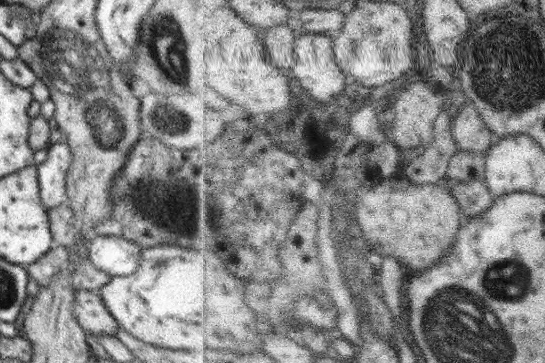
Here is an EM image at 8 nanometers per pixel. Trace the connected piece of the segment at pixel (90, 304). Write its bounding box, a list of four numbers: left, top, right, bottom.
[73,290,118,335]

